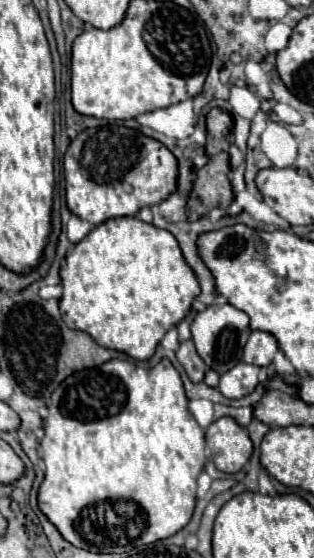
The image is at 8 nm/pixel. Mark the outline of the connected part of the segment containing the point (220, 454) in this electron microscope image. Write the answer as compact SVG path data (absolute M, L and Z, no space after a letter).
M221 417L205 429L209 459L219 471L237 473L251 457L253 443L247 431L231 417Z

